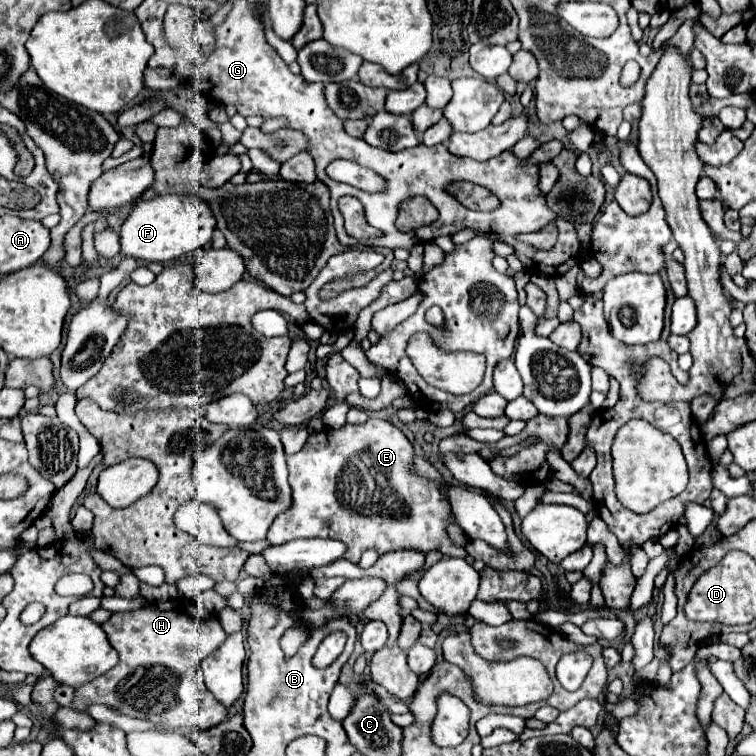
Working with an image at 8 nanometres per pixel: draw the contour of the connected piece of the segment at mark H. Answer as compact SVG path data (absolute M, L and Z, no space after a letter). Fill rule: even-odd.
M167 601L127 613L115 613L103 623L103 629L109 643L119 653L119 665L77 687L71 705L73 711L83 713L89 705L101 703L123 715L145 719L165 729L195 731L211 729L227 719L227 707L207 691L201 673L201 661L227 639L215 615L193 619L179 611L173 601ZM189 649L195 649L195 655L189 655Z

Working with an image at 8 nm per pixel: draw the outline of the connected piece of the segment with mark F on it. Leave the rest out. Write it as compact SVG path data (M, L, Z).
M161 195L133 205L121 225L121 253L143 261L169 261L211 243L215 217L211 209L191 195Z

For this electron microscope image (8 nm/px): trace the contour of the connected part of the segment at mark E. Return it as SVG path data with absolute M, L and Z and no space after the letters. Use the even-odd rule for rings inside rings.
M369 419L363 425L345 425L343 429L323 429L321 433L311 433L303 449L287 459L293 503L289 511L271 523L267 541L275 545L311 537L337 539L345 543L347 551L343 559L351 563L359 563L365 549L375 549L379 555L397 549L413 549L421 553L439 551L443 557L465 559L465 549L455 545L447 535L447 525L453 517L445 495L441 495L441 485L415 473L413 461L415 449L411 441L401 433L401 429L383 419Z

